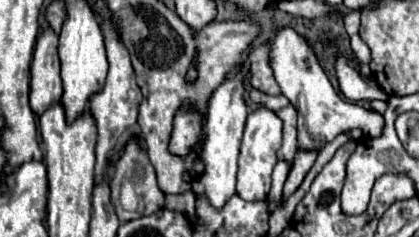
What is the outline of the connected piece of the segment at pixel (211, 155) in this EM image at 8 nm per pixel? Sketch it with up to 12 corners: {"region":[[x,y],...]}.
{"region":[[244,76],[210,96],[206,172],[192,184],[214,208],[236,192],[248,116]]}

